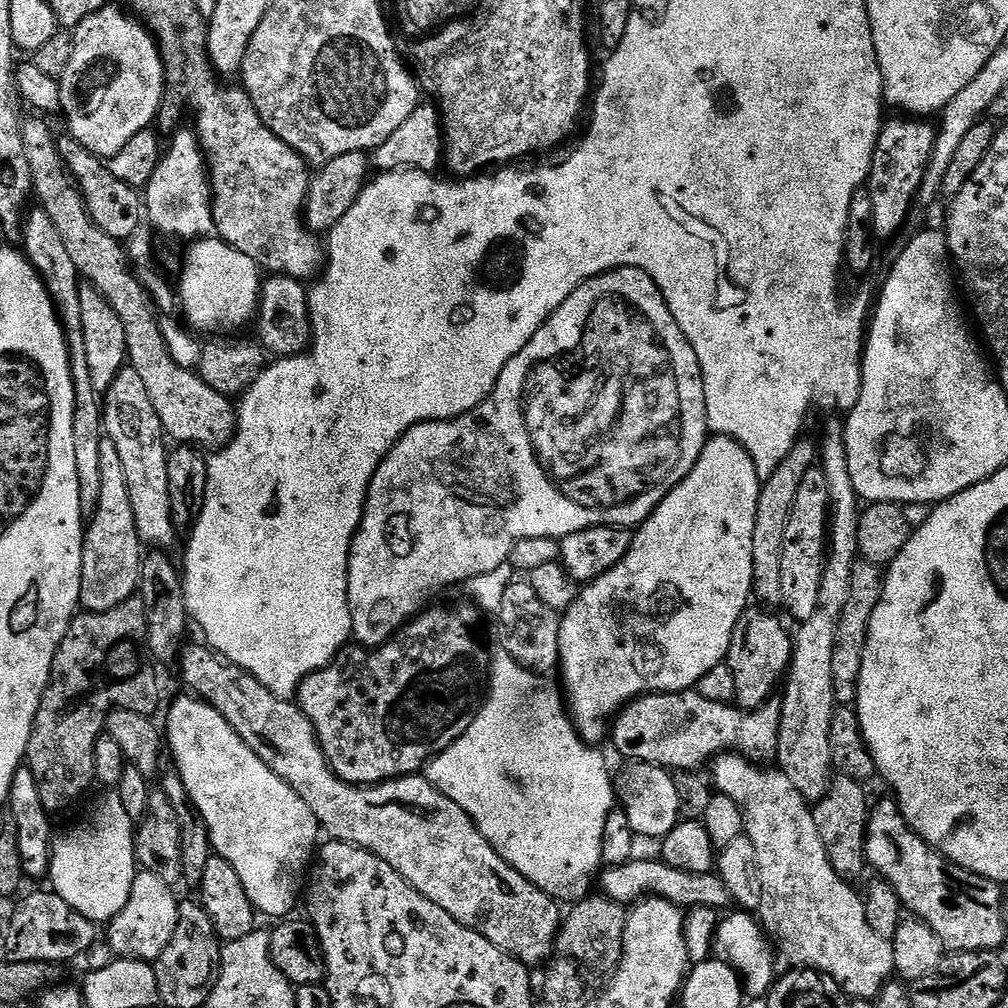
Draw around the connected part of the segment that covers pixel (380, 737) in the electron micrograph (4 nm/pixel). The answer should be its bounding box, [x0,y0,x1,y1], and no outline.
[298,603,490,784]

